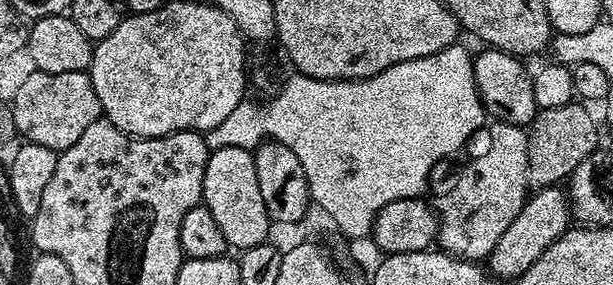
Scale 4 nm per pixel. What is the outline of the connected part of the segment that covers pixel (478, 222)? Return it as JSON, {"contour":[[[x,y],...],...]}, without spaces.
{"contour":[[[493,122],[491,126],[487,128],[488,148],[461,169],[452,188],[434,203],[434,210],[440,220],[439,250],[455,255],[457,259],[487,260],[494,245],[498,245],[498,240],[502,238],[502,233],[506,233],[514,217],[518,217],[530,194],[526,177],[527,130],[509,123]]]}

